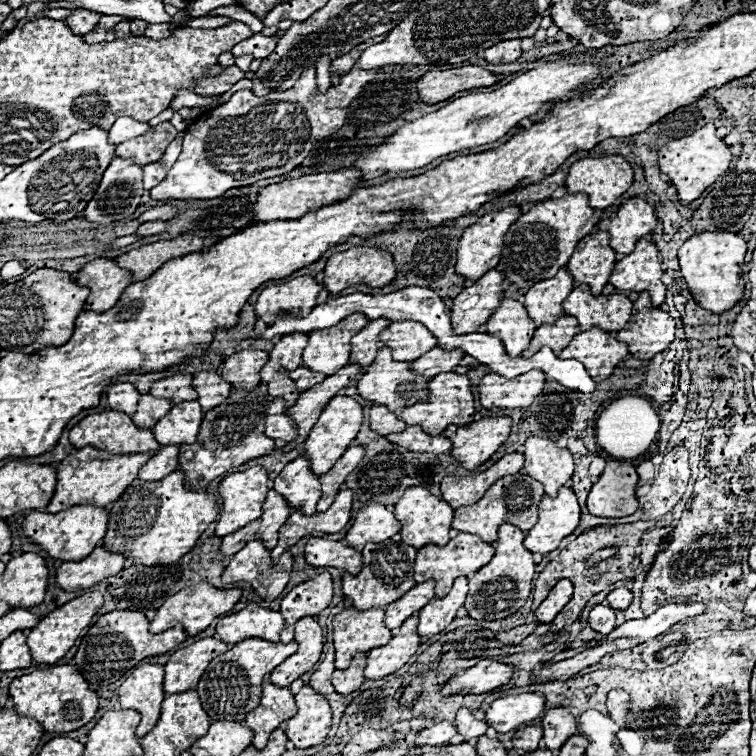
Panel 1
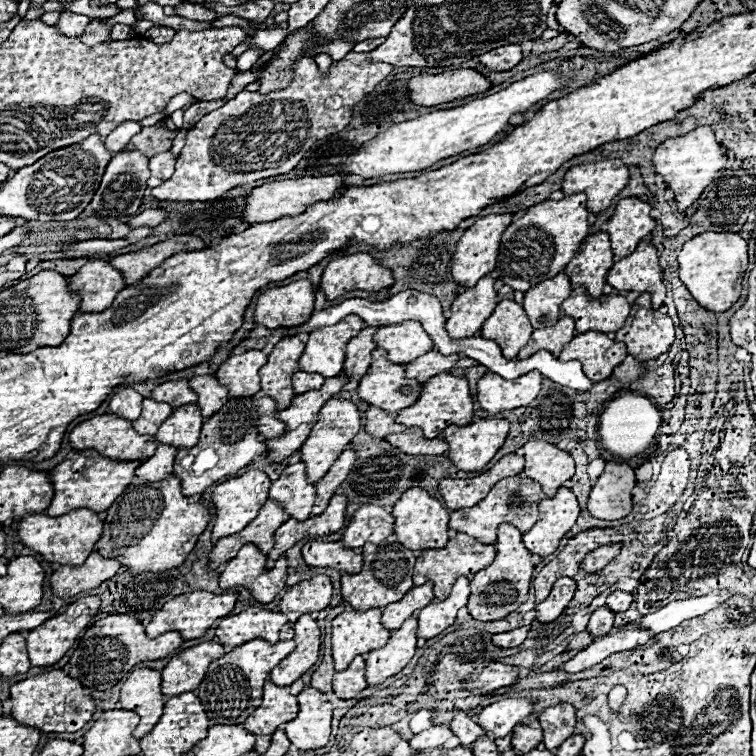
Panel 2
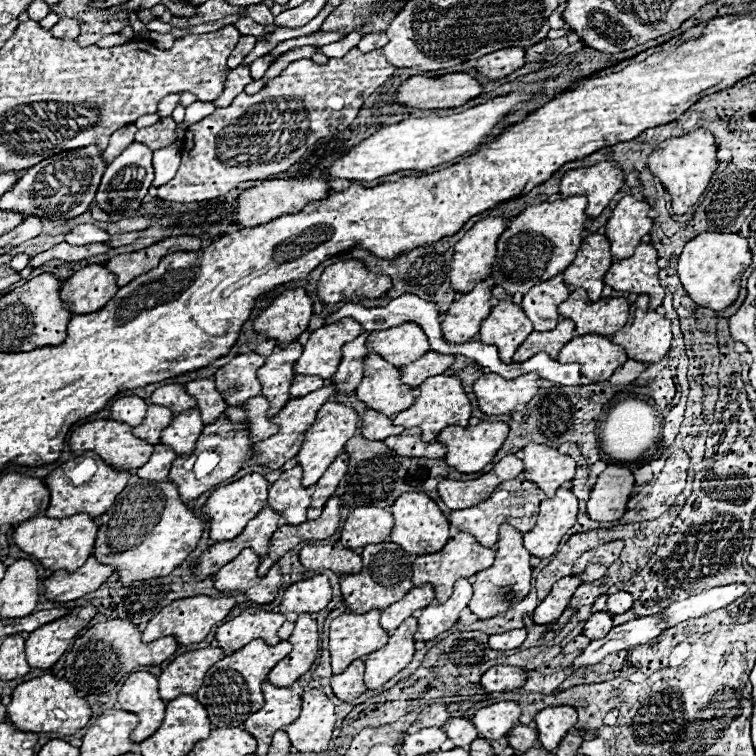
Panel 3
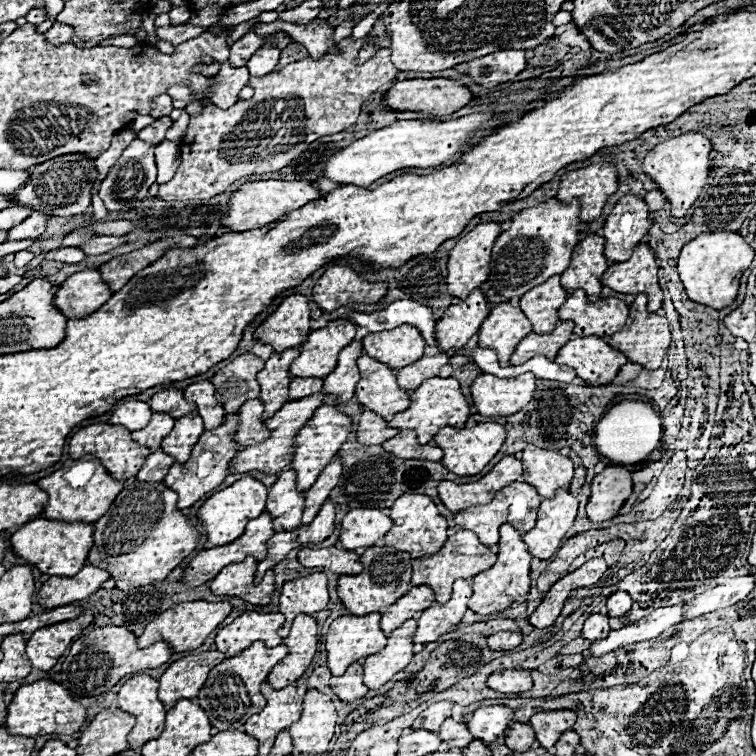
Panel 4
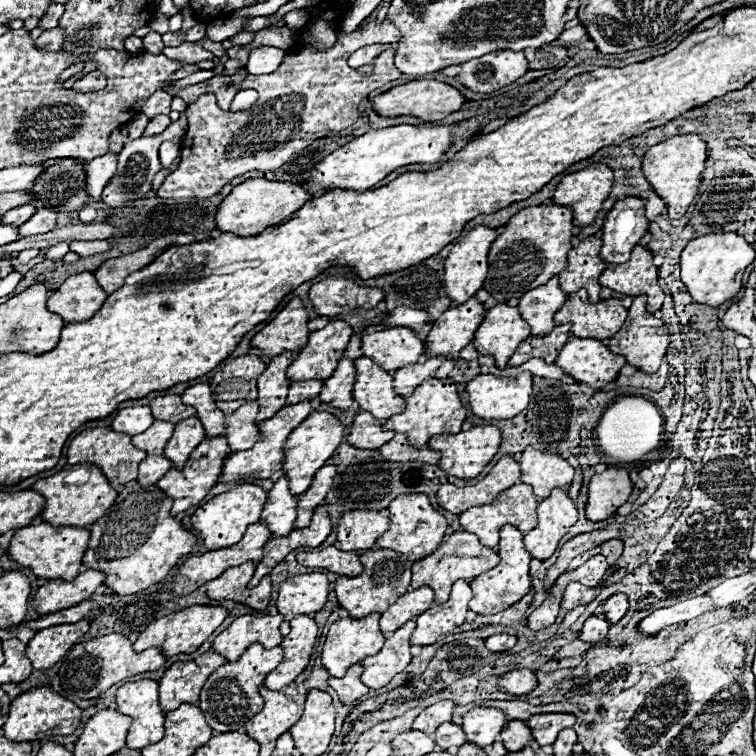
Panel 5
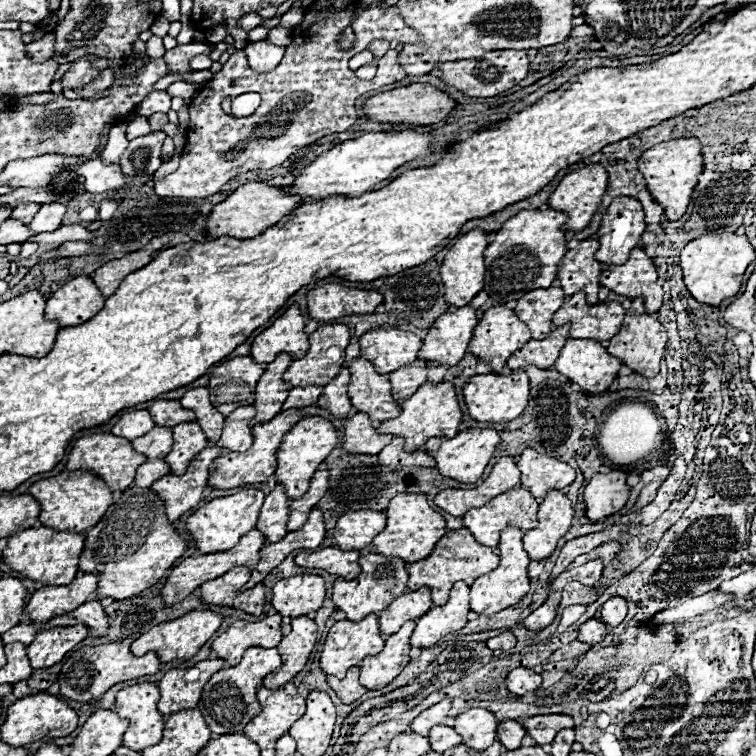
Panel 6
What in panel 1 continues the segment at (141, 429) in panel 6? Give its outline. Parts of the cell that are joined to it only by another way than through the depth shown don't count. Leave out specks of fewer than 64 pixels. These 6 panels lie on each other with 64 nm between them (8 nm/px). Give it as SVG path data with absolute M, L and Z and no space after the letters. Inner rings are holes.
M118 382L118 384L112 384L108 390L110 408L118 410L118 412L126 412L128 416L132 416L136 412L138 400L140 400L140 392L136 390L134 384Z

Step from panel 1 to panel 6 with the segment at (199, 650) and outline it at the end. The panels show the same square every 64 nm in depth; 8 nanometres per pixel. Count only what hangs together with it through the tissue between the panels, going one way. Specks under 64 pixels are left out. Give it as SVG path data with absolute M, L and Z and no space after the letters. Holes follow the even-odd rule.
M216 658L216 660L196 662L194 666L186 669L174 668L166 672L158 684L160 688L158 712L170 716L184 708L196 708L204 684L210 680L214 672L220 672L224 666L226 662Z

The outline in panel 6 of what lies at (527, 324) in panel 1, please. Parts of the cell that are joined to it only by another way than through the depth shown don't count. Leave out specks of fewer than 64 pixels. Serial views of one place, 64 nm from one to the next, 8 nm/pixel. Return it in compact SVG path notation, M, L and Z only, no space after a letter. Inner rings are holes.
M492 306L484 312L474 336L468 344L468 352L486 362L494 374L500 374L506 360L530 340L530 330L518 320L518 316L506 306Z

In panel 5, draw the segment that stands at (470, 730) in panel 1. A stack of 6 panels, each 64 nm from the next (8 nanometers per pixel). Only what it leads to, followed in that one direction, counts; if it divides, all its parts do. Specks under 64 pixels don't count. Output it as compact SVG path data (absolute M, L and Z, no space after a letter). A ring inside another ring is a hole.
M444 722L436 728L434 732L434 742L436 746L440 746L442 750L450 750L450 748L458 748L462 744L466 744L466 734L462 732L462 728L458 728L456 724Z

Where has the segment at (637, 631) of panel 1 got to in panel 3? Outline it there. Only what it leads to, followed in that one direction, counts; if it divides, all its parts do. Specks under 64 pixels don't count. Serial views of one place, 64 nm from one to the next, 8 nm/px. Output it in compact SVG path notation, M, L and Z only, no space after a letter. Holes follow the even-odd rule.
M726 584L726 586L716 586L712 590L704 590L696 596L690 596L686 600L678 600L678 604L670 604L664 610L664 616L668 620L668 626L676 626L684 620L700 618L708 612L726 608L740 596L748 592L748 584Z

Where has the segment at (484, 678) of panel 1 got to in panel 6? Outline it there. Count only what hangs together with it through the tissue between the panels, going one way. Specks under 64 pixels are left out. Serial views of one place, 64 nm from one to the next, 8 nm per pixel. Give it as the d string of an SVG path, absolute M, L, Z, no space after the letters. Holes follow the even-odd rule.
M514 668L506 678L506 688L516 696L536 692L540 686L542 686L542 676L530 668Z

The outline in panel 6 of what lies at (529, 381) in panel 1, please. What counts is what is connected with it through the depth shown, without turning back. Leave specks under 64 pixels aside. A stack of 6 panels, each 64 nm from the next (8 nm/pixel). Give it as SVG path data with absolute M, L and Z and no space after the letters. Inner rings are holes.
M512 372L512 374L476 374L468 378L462 388L462 396L472 420L478 422L512 422L516 420L526 404L528 404L528 376L526 372Z

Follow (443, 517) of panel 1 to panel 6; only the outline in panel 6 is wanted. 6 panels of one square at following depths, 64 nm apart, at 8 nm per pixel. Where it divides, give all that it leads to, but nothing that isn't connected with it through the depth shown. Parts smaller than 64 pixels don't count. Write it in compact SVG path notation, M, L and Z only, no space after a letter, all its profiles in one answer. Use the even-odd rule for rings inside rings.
M398 494L390 500L388 508L386 508L386 528L372 540L370 544L370 552L372 554L382 554L388 558L400 558L404 562L414 562L414 560L422 560L426 556L430 556L430 552L434 550L434 544L444 536L444 518L434 512L426 500L424 494Z

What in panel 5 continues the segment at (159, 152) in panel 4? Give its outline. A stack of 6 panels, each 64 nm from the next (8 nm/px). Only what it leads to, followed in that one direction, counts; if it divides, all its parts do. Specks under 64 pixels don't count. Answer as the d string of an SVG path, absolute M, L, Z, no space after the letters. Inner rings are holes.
M164 142L164 144L160 146L160 162L162 162L162 166L164 166L164 168L170 166L170 164L176 160L176 154L178 154L176 144L174 144L174 142Z

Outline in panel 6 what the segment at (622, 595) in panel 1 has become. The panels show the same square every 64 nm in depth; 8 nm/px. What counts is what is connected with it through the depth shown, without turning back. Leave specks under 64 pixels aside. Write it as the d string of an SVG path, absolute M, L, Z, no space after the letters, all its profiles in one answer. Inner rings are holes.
M614 596L614 598L610 598L610 600L600 608L600 612L602 612L602 620L604 620L610 628L614 628L614 626L618 626L618 624L626 618L628 606L626 606L626 600L622 600L620 596Z

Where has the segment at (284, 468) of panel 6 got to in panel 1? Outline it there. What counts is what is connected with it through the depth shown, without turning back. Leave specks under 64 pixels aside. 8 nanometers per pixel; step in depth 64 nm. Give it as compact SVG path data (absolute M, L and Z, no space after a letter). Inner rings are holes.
M334 396L326 404L326 408L322 410L318 422L314 424L310 436L304 442L304 454L308 456L310 468L312 468L312 472L316 476L322 476L332 468L332 464L338 460L338 456L342 456L342 452L346 452L350 442L356 438L360 426L362 426L362 408L354 398L350 398L350 396Z

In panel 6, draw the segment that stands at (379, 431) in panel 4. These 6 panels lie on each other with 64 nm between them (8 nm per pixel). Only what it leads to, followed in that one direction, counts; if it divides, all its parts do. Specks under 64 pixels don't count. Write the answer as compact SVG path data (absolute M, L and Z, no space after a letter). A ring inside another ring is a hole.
M358 412L344 424L344 436L342 436L342 450L348 454L378 454L386 444L390 444L394 436L376 434L376 428L372 426L372 420Z

